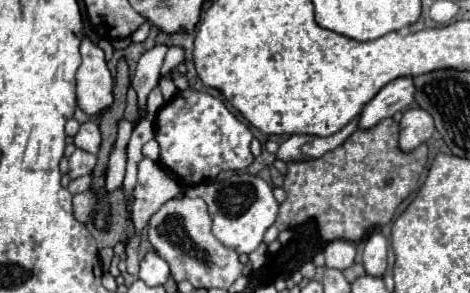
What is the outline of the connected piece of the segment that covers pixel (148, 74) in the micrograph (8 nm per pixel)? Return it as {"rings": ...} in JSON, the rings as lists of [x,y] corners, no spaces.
{"rings":[[[154,46],[138,62],[132,86],[138,92],[138,104],[140,104],[142,114],[144,114],[144,108],[146,108],[146,96],[148,96],[148,92],[158,84],[160,66],[162,66],[162,60],[166,56],[166,50],[168,50],[166,46]]]}

